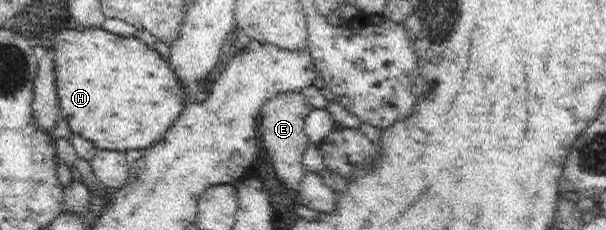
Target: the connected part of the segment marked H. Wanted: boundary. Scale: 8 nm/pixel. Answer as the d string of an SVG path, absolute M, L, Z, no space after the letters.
M102 28L67 29L51 39L51 47L59 69L55 81L59 113L65 121L69 121L69 131L73 136L83 137L99 151L149 147L161 140L169 125L179 117L183 109L183 93L177 89L173 73L169 73L168 62L159 57L157 50L149 48L138 38L119 37Z

